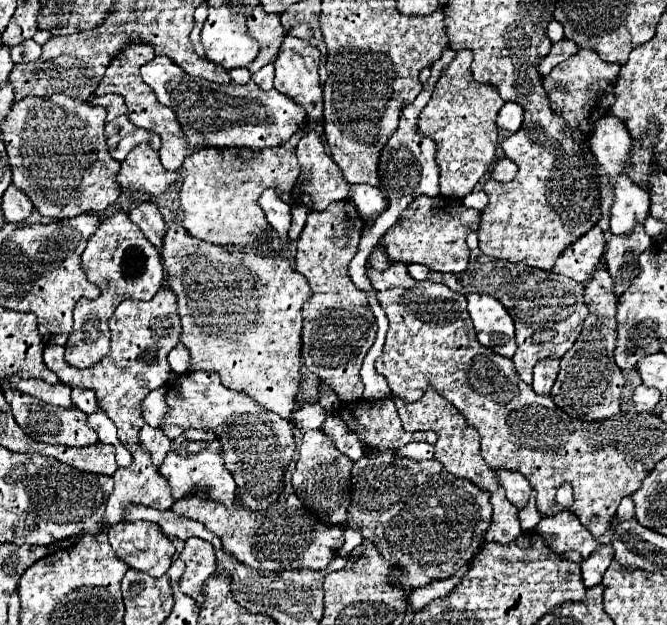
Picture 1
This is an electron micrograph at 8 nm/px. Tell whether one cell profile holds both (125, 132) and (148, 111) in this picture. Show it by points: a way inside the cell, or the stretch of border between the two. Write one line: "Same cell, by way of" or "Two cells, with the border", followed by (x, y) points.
Two cells, with the border (127, 117), (133, 125), (154, 131), (159, 135), (162, 143), (159, 152)

